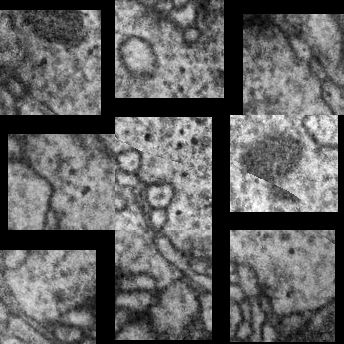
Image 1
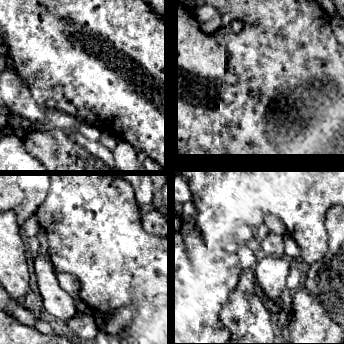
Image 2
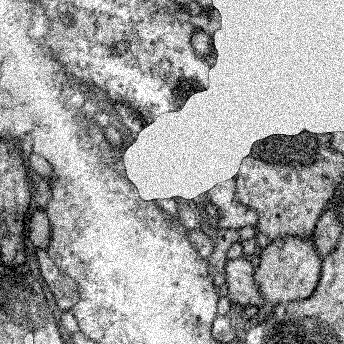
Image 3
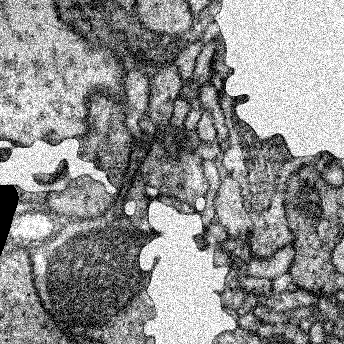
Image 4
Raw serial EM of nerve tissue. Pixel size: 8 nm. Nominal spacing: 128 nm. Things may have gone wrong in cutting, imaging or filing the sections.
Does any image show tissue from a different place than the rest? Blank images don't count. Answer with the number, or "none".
4

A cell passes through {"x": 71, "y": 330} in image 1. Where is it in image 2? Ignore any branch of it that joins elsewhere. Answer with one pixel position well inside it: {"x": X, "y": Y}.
{"x": 84, "y": 324}

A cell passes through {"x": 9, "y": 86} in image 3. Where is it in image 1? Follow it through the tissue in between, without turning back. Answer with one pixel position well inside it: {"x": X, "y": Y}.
{"x": 15, "y": 198}

